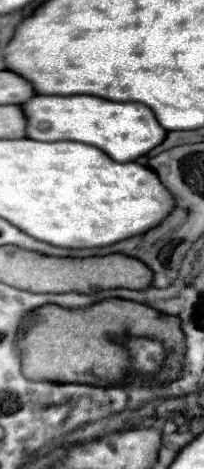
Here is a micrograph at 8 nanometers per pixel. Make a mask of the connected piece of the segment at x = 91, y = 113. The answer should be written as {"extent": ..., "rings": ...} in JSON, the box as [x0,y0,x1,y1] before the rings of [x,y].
{"extent":[21,95,167,163],"rings":[[[35,95],[31,101],[21,105],[27,117],[25,135],[35,141],[79,141],[95,145],[117,163],[135,161],[157,147],[167,131],[157,125],[153,111],[141,103],[117,103],[93,95],[71,95],[71,97],[47,97]]]}

